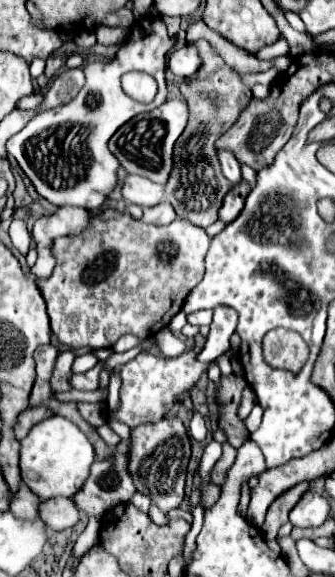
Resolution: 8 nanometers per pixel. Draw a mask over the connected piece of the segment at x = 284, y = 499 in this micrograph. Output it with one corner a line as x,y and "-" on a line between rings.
299,483
293,489
285,491
281,497
277,497
277,501
273,501
273,505
267,511
265,523
261,525
261,531
265,535
265,539
275,539
279,527
287,521
289,511
293,509
293,505
297,505
297,501
301,499
301,495
307,491
309,483

